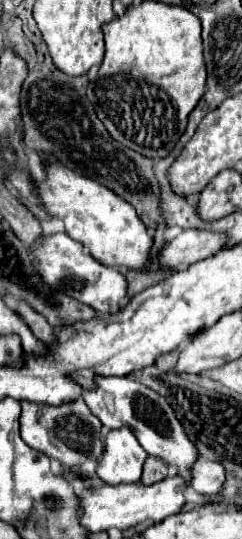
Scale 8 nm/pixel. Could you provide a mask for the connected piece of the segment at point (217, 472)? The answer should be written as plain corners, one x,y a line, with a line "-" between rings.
196,458
192,464
192,484
200,494
216,494
224,482
224,466

